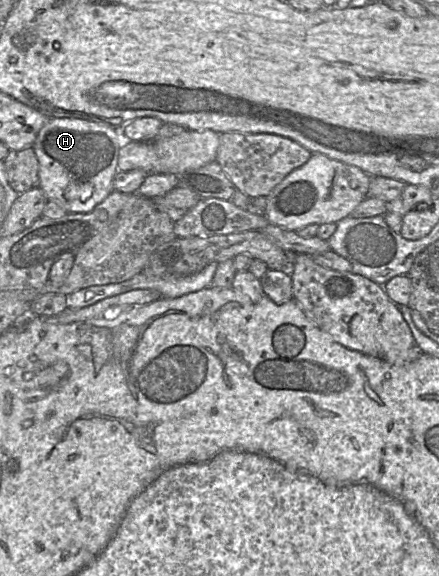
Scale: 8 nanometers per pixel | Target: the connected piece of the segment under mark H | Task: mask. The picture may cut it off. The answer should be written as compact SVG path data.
M51 117L40 129L33 144L39 163L39 186L48 201L54 201L68 213L88 213L114 191L113 179L118 172L120 138L114 128L72 117Z

